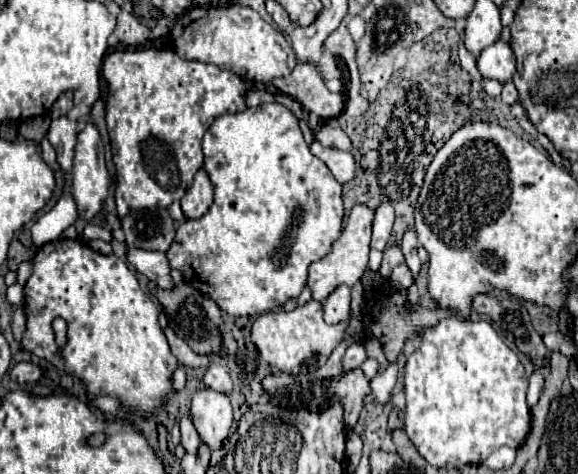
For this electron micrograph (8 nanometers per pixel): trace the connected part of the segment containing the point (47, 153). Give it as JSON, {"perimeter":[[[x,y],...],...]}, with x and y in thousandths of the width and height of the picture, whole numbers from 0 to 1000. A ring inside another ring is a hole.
{"perimeter":[[[80,289],[69,297],[69,314],[73,314],[73,335],[76,335],[90,357],[104,361],[104,348],[97,344],[97,319],[90,314],[90,306],[83,302],[83,293],[80,293]]]}

